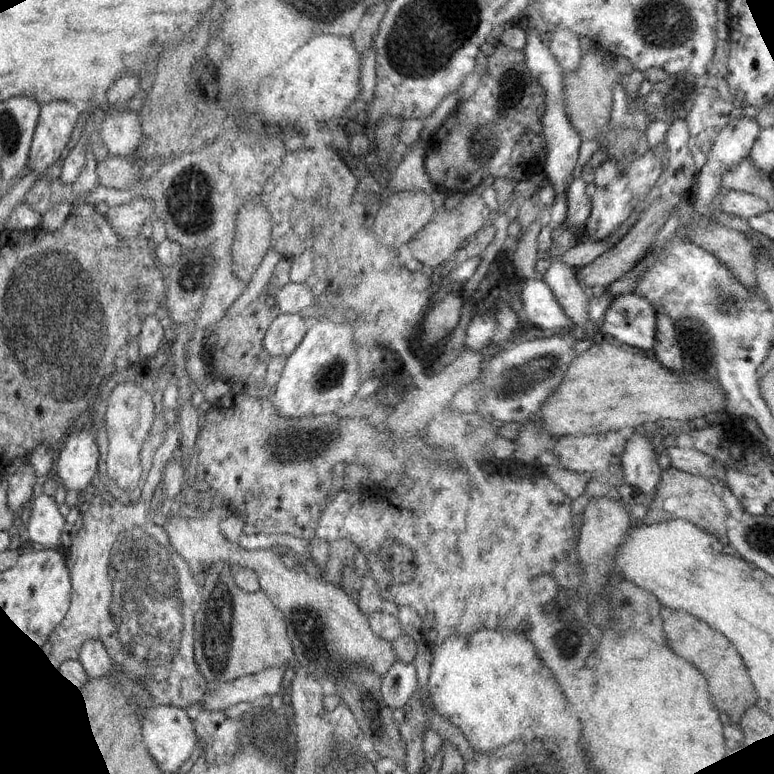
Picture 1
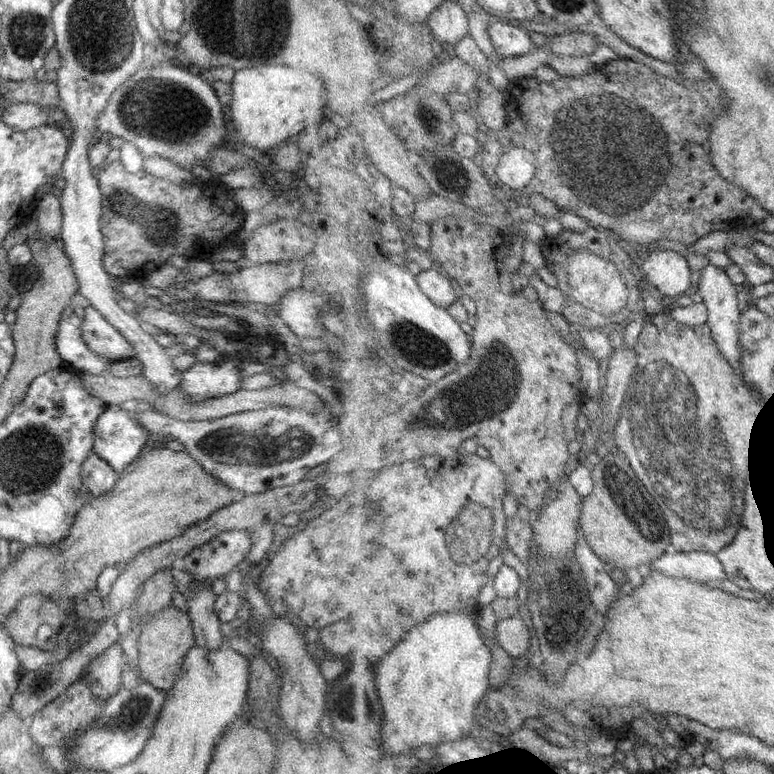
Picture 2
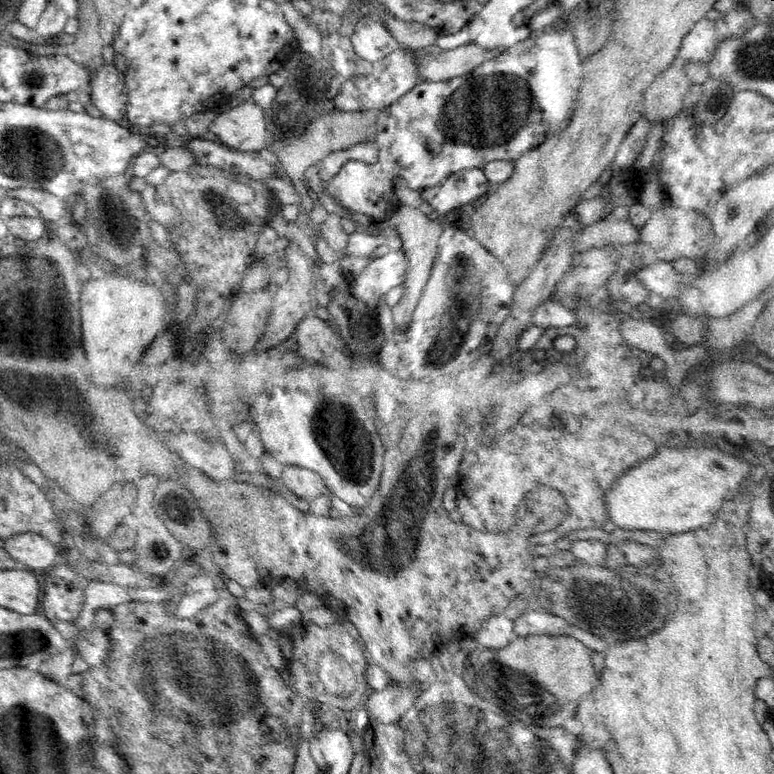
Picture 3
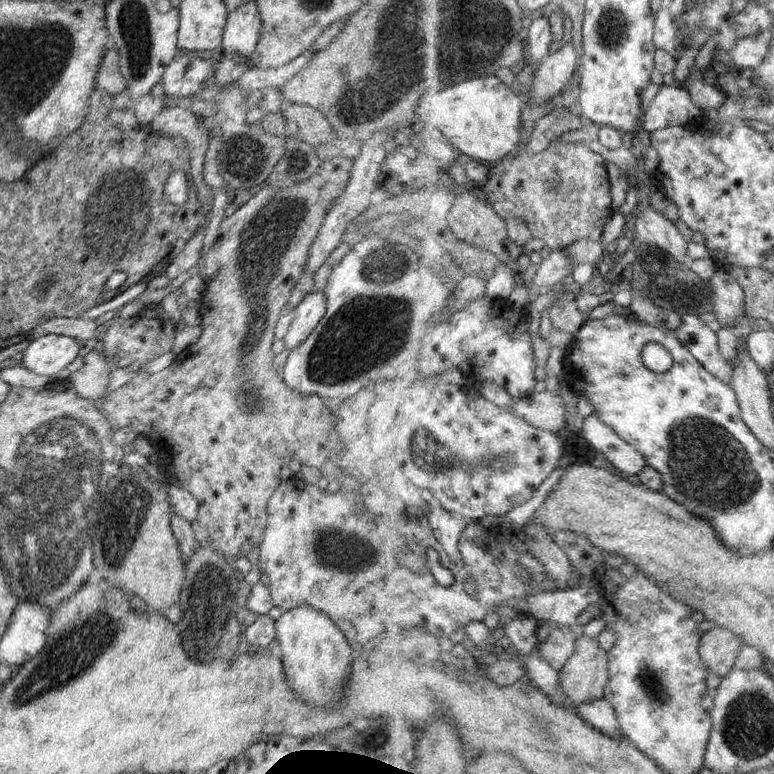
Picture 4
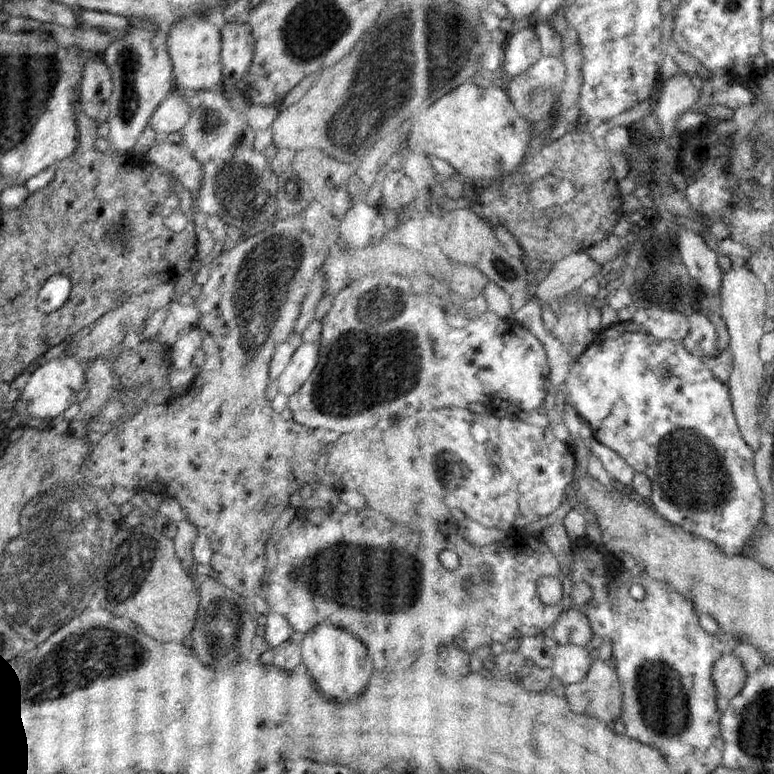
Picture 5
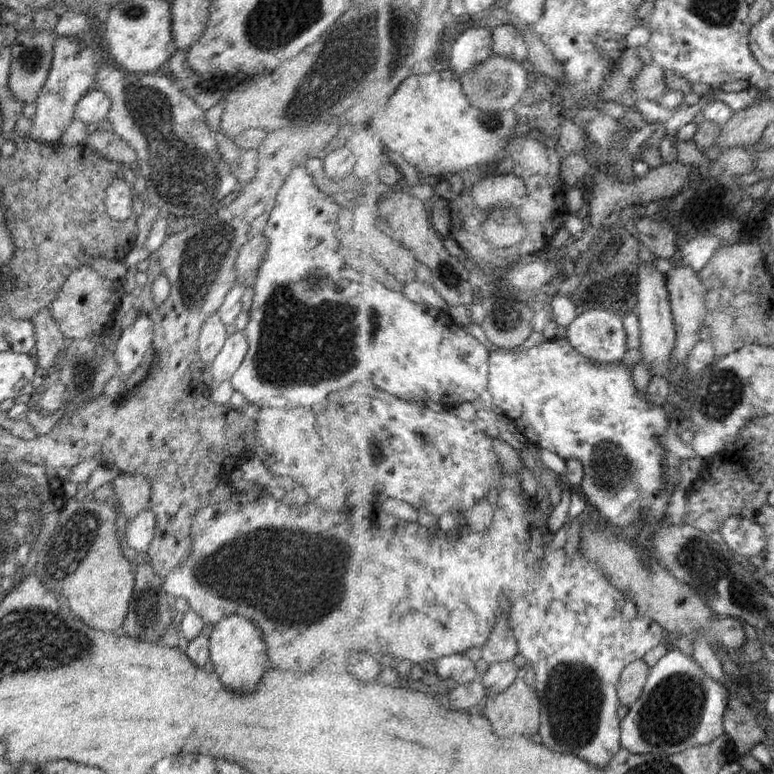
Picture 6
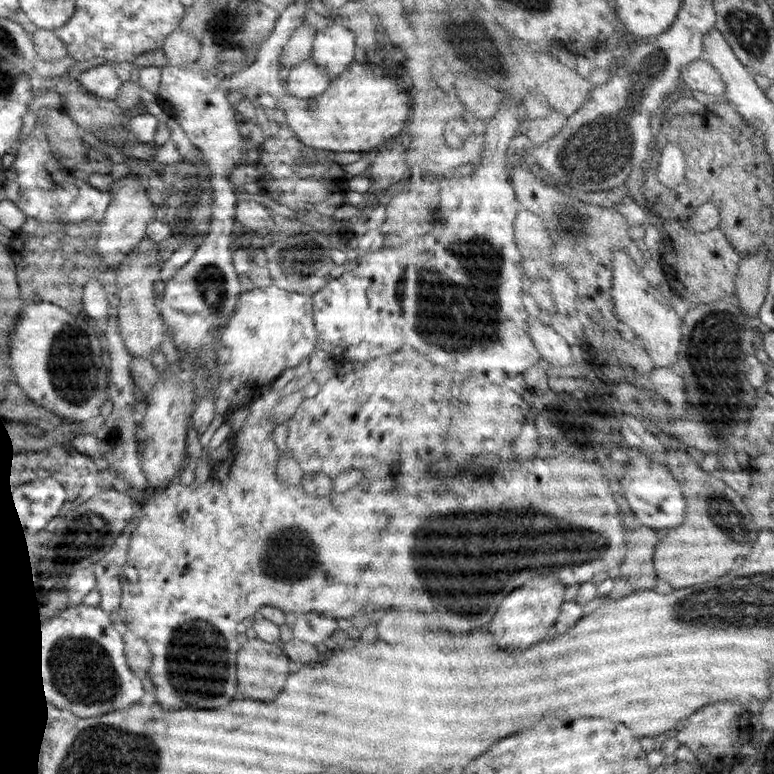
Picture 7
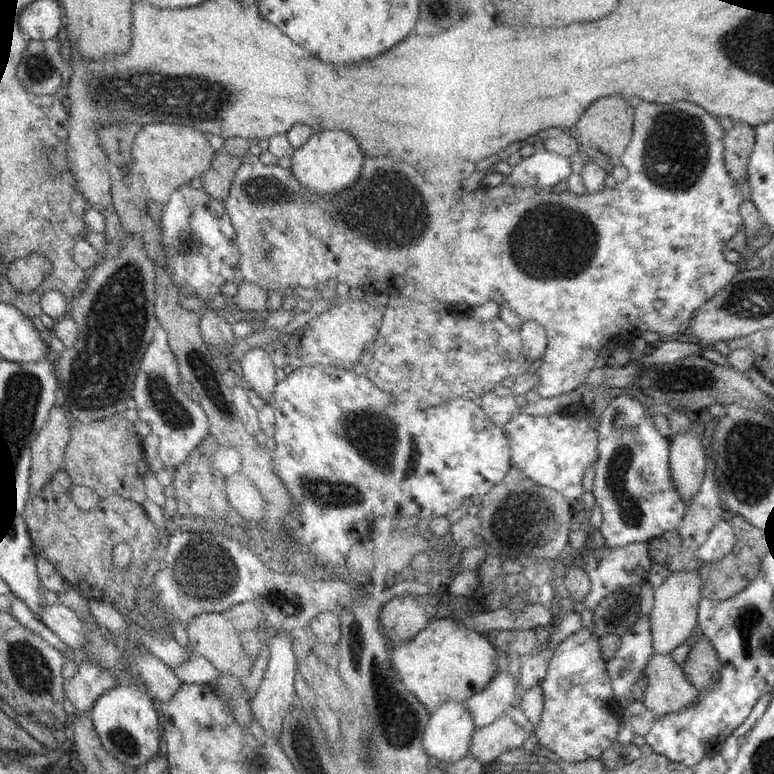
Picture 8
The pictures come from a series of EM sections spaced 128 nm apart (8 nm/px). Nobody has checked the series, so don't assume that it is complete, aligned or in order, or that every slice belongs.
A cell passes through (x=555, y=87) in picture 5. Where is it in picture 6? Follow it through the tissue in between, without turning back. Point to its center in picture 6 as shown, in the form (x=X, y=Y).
(x=499, y=85)

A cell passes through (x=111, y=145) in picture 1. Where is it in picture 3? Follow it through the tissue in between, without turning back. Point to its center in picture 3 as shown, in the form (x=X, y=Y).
(x=32, y=549)

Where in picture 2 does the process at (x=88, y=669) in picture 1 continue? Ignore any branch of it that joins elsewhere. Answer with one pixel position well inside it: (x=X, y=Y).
(x=748, y=566)

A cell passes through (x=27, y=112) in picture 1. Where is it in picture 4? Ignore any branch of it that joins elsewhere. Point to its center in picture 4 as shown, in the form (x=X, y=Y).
(x=145, y=24)

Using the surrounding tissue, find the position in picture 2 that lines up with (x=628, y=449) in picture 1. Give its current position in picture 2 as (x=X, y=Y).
(x=194, y=560)

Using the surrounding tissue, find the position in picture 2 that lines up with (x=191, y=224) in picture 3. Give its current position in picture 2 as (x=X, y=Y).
(x=170, y=182)

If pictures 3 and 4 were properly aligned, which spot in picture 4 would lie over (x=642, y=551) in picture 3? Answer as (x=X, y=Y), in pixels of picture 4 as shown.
(x=260, y=647)

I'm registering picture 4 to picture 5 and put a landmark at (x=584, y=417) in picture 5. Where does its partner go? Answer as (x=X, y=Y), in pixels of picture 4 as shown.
(x=567, y=401)

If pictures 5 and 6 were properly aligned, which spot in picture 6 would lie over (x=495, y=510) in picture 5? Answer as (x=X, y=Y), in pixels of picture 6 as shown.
(x=432, y=503)

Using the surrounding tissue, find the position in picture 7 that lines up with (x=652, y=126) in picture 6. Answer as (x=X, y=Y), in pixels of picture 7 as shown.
(x=165, y=98)

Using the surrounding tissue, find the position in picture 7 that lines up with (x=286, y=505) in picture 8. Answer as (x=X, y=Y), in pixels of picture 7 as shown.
(x=504, y=231)

